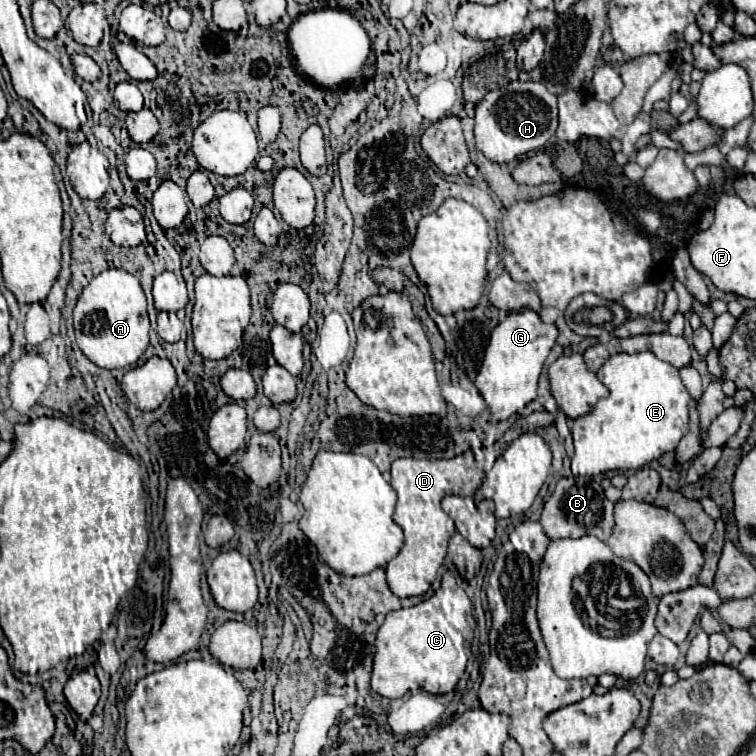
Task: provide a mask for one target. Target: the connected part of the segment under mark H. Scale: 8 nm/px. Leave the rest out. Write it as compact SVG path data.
M512 81L502 89L486 93L476 105L476 147L492 161L512 163L522 155L542 149L558 127L556 97L536 81Z

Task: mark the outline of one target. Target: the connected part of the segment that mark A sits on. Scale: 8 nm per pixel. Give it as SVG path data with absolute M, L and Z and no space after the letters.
M106 269L96 275L84 287L74 307L74 331L82 353L98 367L116 369L136 363L148 347L150 331L140 279L124 269Z

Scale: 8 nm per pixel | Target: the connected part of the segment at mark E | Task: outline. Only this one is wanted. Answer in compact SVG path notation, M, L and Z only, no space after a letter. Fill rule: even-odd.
M652 351L636 355L618 353L610 357L596 375L608 387L610 395L600 399L590 413L578 417L572 423L575 452L571 458L571 471L574 476L593 477L606 471L640 469L642 465L660 459L666 451L676 449L678 441L688 431L688 405L691 397L686 387L682 387L680 371L674 365L658 359Z

